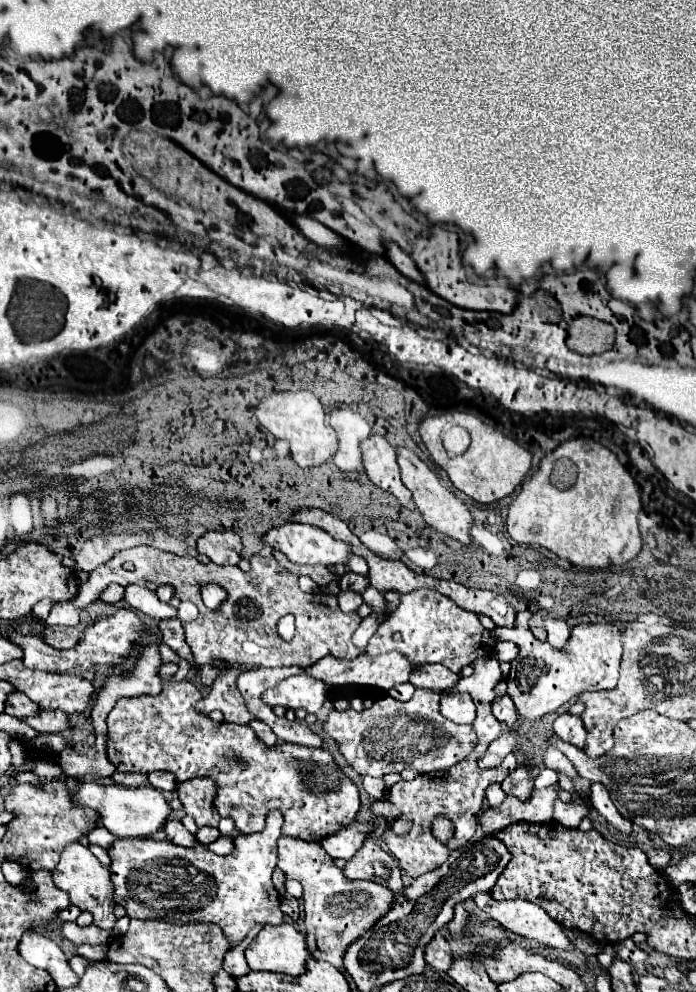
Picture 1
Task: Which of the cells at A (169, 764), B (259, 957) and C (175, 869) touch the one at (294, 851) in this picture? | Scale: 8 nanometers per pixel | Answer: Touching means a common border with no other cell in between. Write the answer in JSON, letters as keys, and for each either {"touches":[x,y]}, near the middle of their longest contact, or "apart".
{"A":{"touches":[299,838]},"B":{"touches":[306,944]},"C":{"touches":[276,850]}}

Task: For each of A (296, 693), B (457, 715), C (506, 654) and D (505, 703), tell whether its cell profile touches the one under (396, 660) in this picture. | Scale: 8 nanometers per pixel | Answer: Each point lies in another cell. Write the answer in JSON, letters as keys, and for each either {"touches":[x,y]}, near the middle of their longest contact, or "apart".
{"A":{"touches":[317,679]},"B":"apart","C":"apart","D":"apart"}

